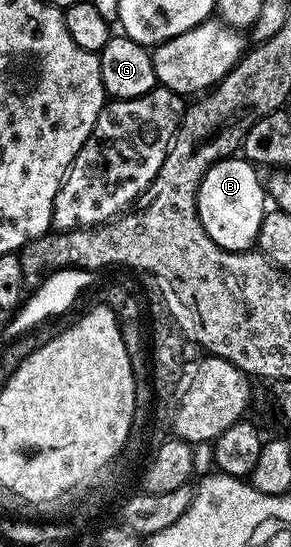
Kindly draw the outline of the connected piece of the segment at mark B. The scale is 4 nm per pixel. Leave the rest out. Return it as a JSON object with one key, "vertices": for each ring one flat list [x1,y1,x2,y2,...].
{"vertices":[[233,156,231,158,223,158,221,162,215,162,208,169,206,176,202,176,200,187,196,193,196,211,200,217,202,228,206,228,206,236,210,236,210,240,214,240,214,244,218,244,227,250,239,250,248,252,256,246,256,237,260,231,260,225,266,213,266,186,259,178,257,167,253,166,247,158,243,156]]}

